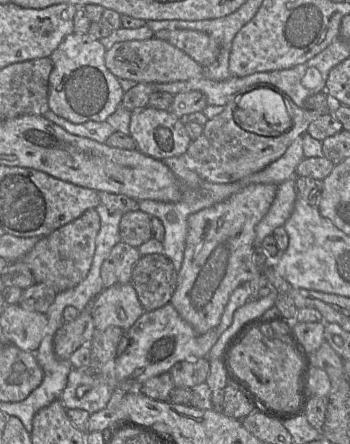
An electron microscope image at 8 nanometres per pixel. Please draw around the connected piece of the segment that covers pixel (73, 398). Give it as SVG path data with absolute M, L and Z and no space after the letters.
M86 366L72 369L59 400L67 409L81 409L94 413L106 407L113 389L86 372Z

